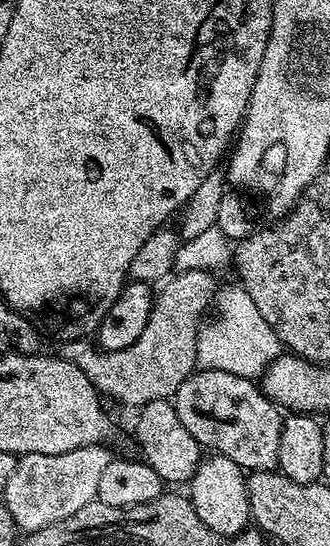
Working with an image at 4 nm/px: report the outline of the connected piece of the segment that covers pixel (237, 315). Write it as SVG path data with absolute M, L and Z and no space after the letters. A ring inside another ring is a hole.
M231 282L227 288L219 287L216 292L218 317L203 323L198 330L196 346L197 367L208 370L224 370L228 374L240 374L251 378L261 377L266 368L278 356L283 355L284 346L278 335L264 322L256 302L242 289L241 284Z

